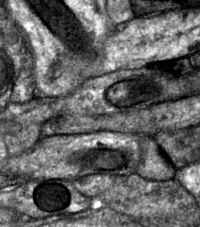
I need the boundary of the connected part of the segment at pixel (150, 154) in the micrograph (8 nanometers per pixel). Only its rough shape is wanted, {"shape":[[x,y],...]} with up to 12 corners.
{"shape":[[141,136],[136,174],[155,181],[175,177],[176,168],[154,136]]}

